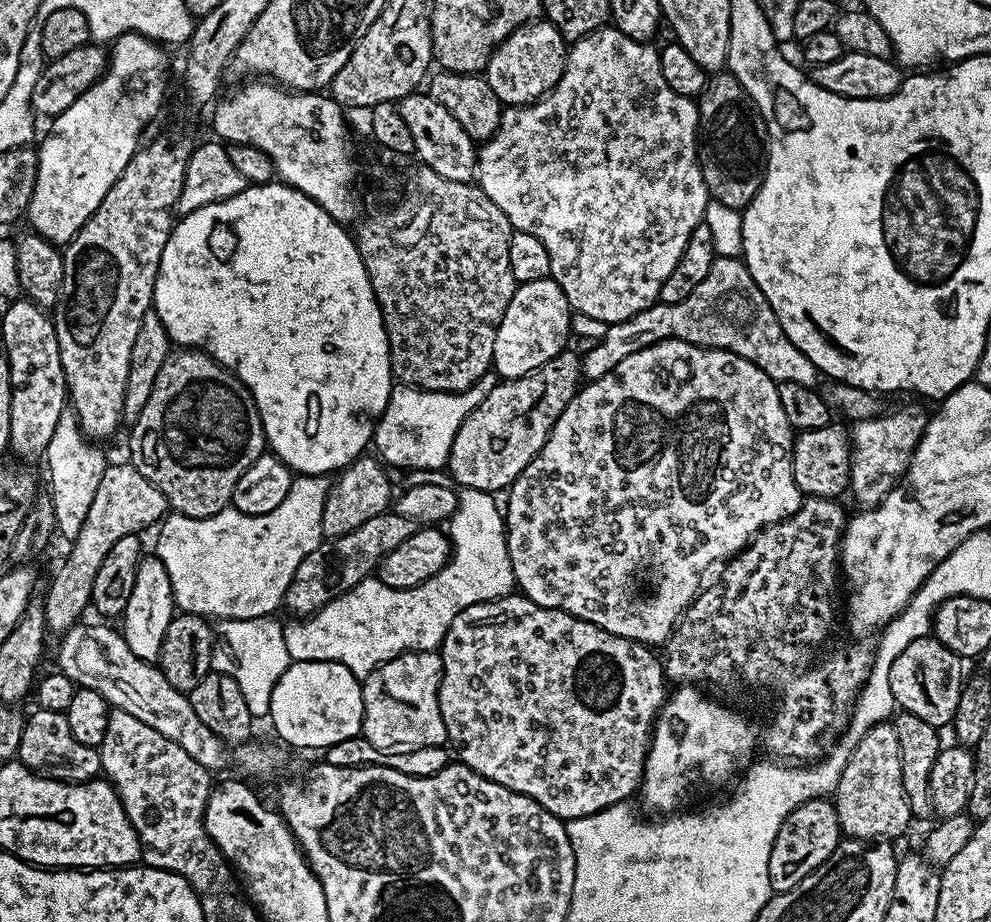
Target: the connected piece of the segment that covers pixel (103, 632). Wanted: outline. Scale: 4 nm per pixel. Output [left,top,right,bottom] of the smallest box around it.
[56,623,229,770]

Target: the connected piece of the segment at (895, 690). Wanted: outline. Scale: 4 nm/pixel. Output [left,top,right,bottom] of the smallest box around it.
[890,634,966,730]

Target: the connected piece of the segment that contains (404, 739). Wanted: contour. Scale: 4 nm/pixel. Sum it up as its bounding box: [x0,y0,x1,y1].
[363,651,447,750]

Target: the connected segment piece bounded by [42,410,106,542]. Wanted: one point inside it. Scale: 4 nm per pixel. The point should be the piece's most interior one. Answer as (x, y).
(74, 468)

